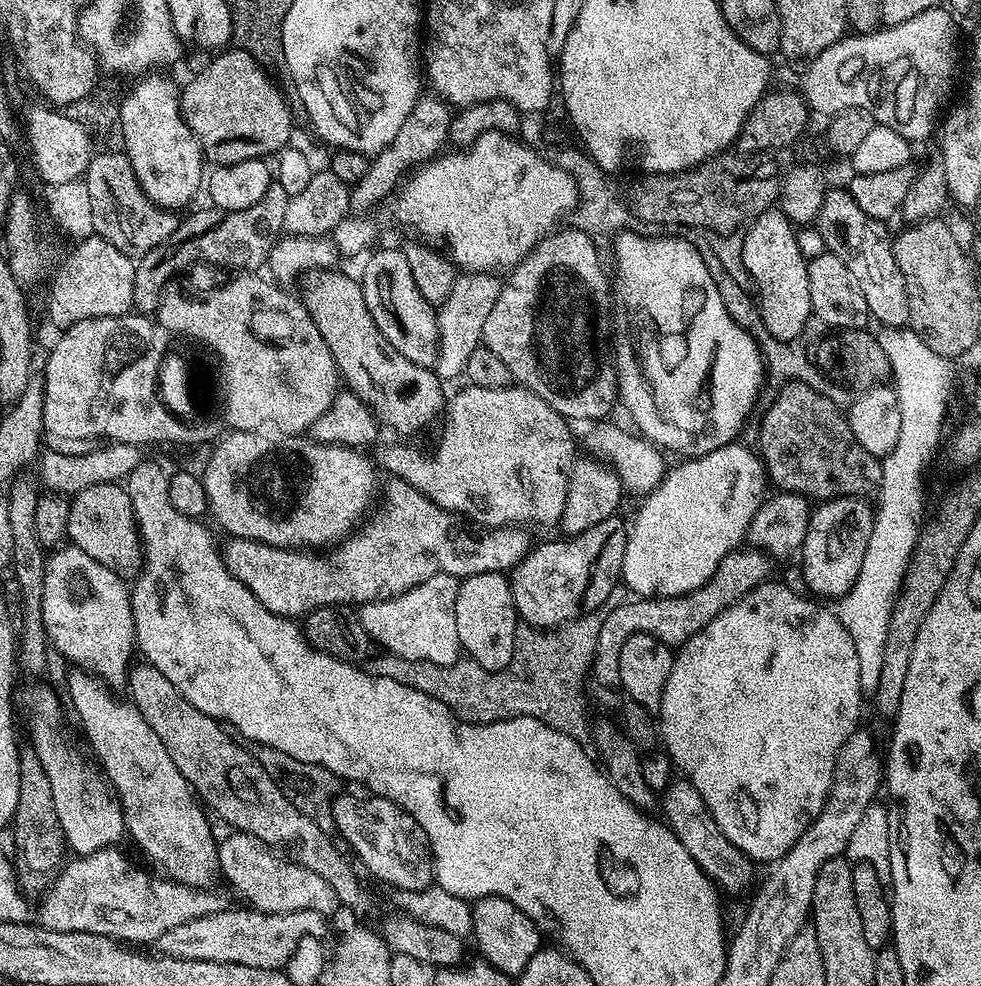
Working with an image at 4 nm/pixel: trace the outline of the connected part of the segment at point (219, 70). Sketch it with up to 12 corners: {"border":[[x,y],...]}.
{"border":[[232,46],[180,88],[213,165],[289,147],[292,112]]}

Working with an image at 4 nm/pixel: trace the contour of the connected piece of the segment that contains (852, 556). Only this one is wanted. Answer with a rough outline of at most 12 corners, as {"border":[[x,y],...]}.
{"border":[[837,496],[813,511],[804,547],[809,593],[854,586],[873,505]]}

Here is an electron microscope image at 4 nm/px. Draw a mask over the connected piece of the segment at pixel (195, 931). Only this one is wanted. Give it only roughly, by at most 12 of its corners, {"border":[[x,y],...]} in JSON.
{"border":[[229,906],[156,939],[161,956],[283,969],[316,912]]}

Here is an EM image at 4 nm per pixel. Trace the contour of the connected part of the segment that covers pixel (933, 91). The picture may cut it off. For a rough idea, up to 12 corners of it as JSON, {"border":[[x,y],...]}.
{"border":[[945,7],[841,37],[801,95],[933,135],[958,72]]}

